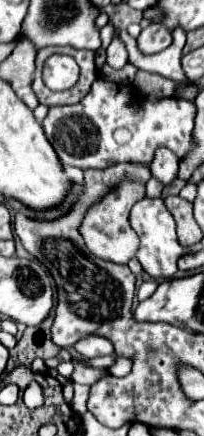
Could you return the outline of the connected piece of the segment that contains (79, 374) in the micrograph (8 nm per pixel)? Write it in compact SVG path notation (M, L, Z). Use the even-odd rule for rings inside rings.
M73 357L73 365L75 365L75 371L73 371L71 379L73 379L75 383L81 383L81 385L87 385L87 387L91 387L97 379L101 379L101 377L107 375L107 371L97 371L97 369L83 367L81 361L75 359L75 357Z

